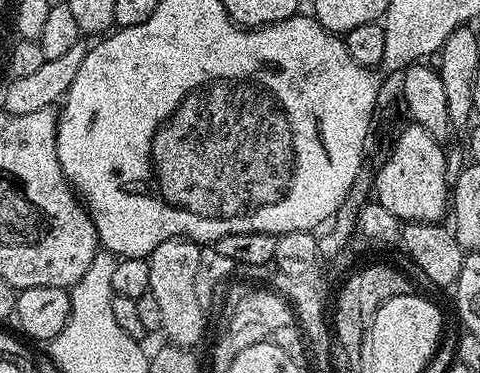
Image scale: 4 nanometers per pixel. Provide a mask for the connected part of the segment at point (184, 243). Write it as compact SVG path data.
M169 238L159 245L146 258L148 265L149 294L155 297L162 310L162 334L174 346L193 347L205 331L205 309L196 300L195 272L199 267L202 248L193 240Z

